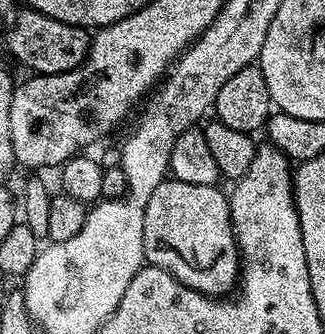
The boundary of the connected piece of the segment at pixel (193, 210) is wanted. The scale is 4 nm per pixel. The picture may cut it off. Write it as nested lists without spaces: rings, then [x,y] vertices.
[[[173,178],[163,180],[156,190],[148,198],[148,206],[144,210],[144,260],[149,267],[159,268],[168,274],[172,274],[182,284],[187,284],[192,290],[202,292],[206,296],[215,298],[225,297],[233,293],[236,288],[236,281],[240,276],[240,257],[238,255],[238,241],[234,238],[234,223],[230,220],[230,202],[227,193],[221,192],[221,187],[209,184],[208,186],[192,186],[192,182],[180,182]]]

